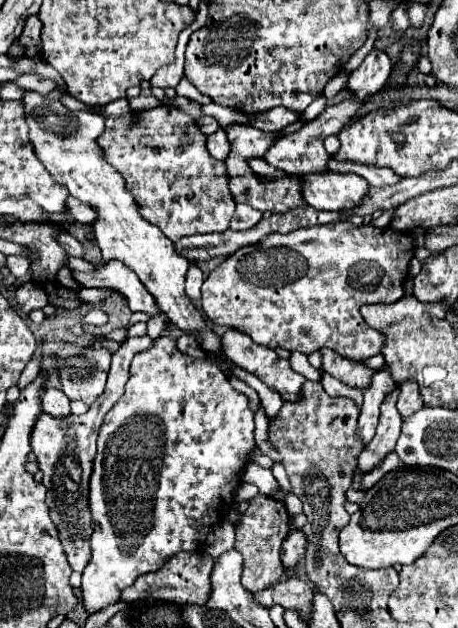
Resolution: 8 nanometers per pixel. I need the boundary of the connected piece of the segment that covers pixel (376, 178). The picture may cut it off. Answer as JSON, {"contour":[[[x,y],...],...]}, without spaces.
{"contour":[[[333,157],[327,163],[327,169],[337,171],[337,173],[357,173],[361,175],[371,187],[385,187],[385,185],[393,185],[397,181],[401,181],[401,177],[397,173],[393,173],[391,169],[379,169],[373,165],[365,165],[365,163],[347,163],[347,161],[335,161]]]}

